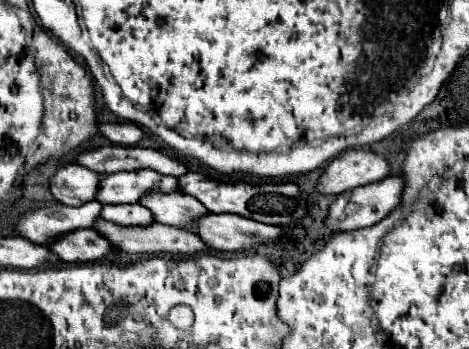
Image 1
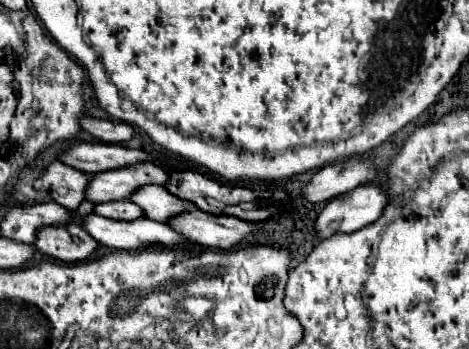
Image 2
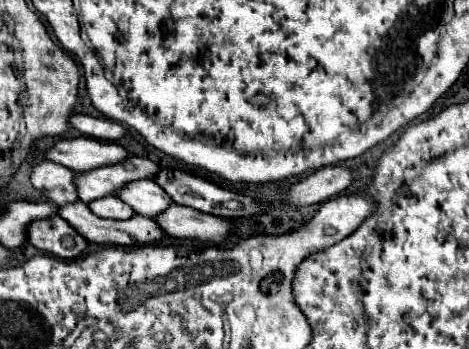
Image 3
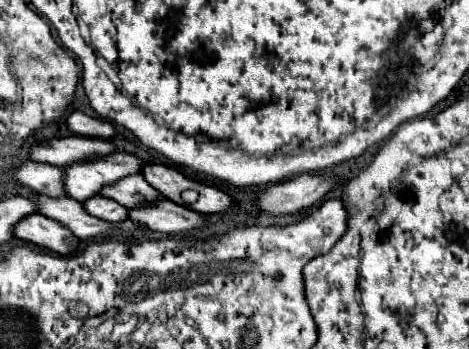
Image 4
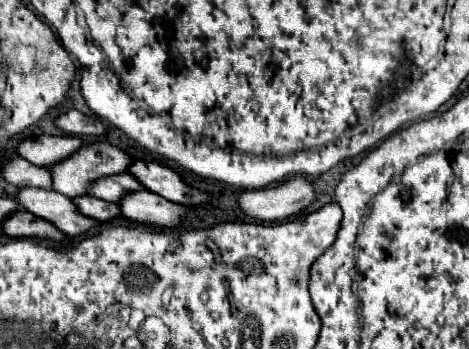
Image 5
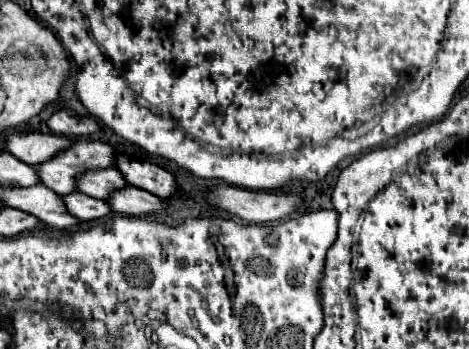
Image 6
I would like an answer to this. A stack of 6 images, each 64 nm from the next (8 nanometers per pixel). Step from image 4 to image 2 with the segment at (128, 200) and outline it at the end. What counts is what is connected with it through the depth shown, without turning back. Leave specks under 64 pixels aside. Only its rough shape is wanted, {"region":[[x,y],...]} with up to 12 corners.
{"region":[[142,188],[132,202],[156,222],[168,222],[194,206],[166,188]]}

